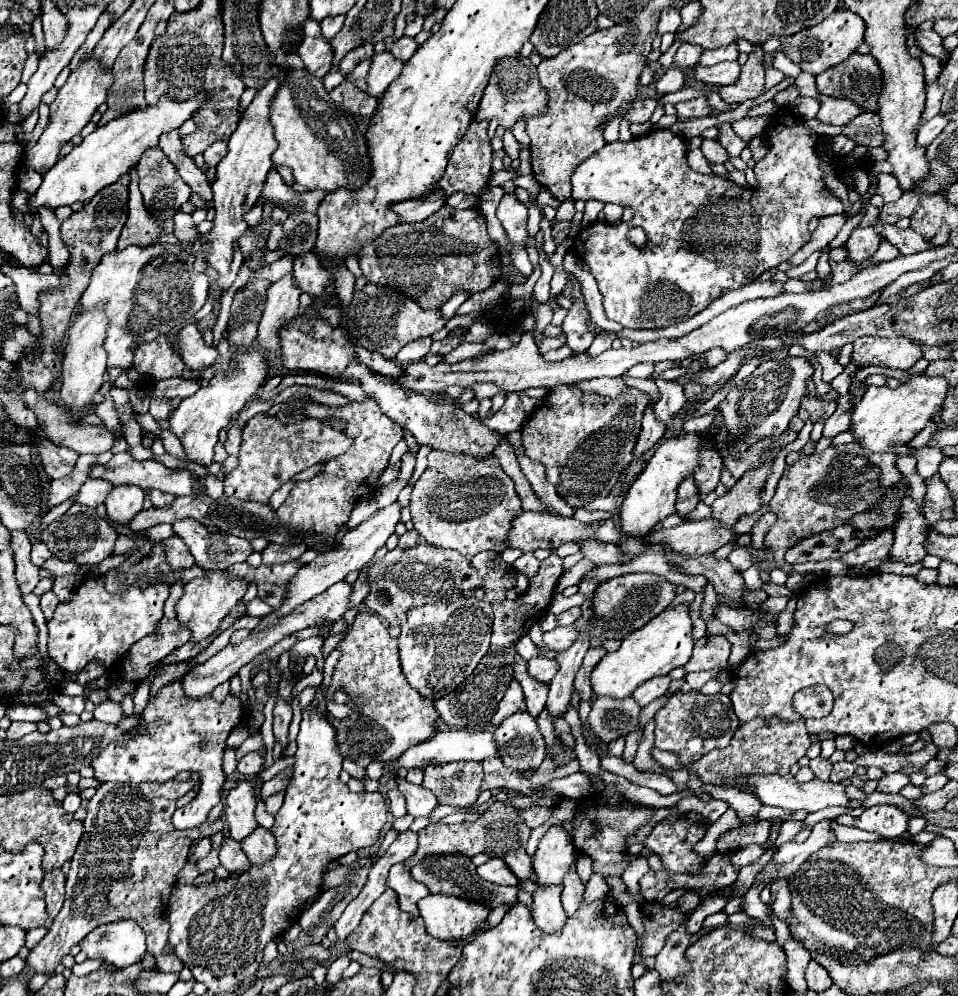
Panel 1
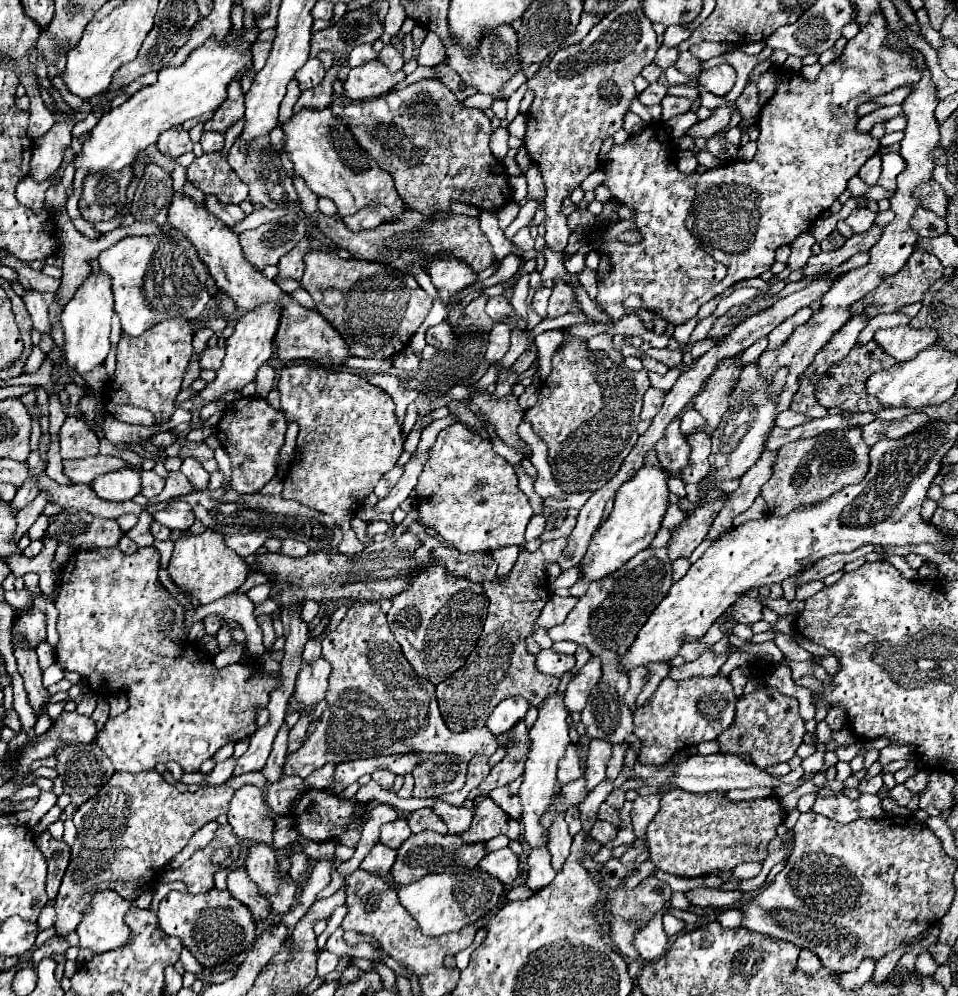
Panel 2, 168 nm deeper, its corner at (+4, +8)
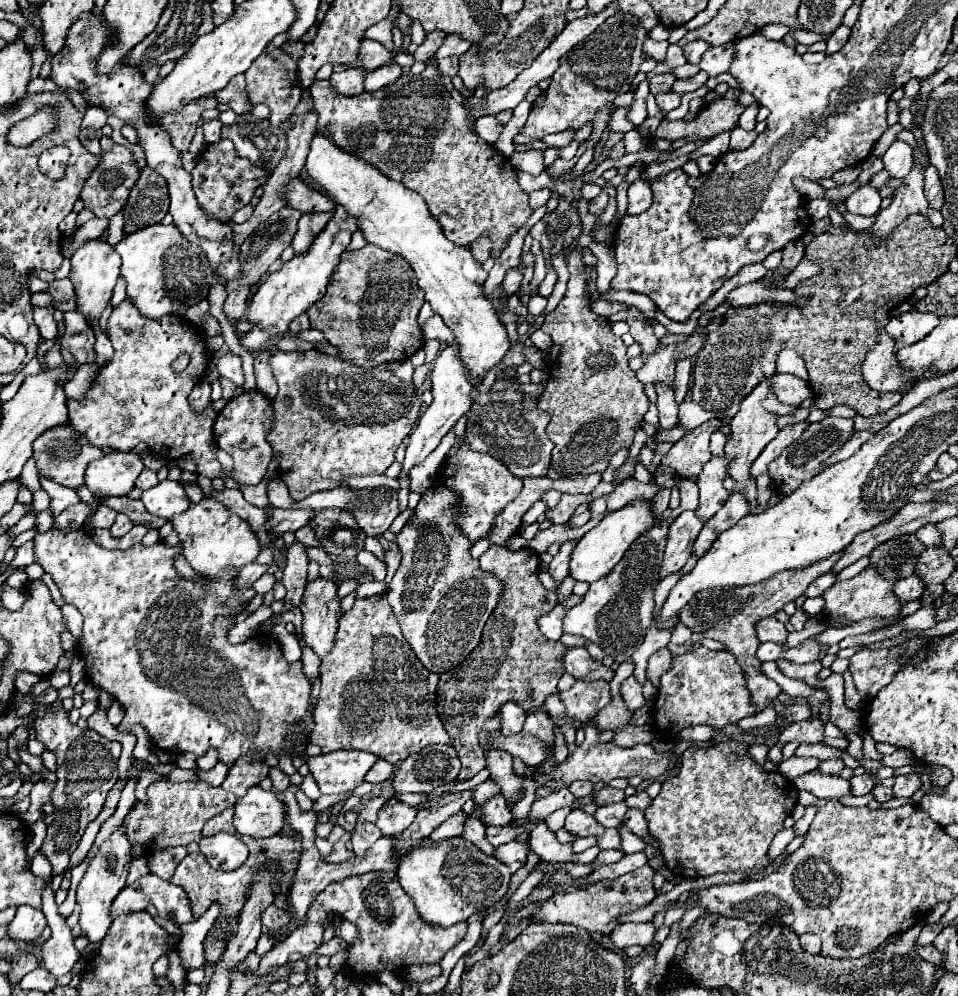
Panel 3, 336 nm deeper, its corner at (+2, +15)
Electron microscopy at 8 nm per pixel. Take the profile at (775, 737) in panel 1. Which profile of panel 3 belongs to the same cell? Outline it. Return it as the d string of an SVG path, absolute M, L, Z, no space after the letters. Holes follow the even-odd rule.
M836 553L824 561L818 561L816 565L810 565L808 569L796 569L796 573L788 573L788 571L778 573L776 577L772 577L772 581L764 581L760 585L744 585L740 589L706 589L704 593L698 593L696 597L692 597L692 601L688 601L688 605L684 605L684 609L680 609L680 617L682 617L684 625L688 625L696 633L702 633L704 637L724 643L730 649L730 653L736 655L738 663L744 669L748 689L752 691L754 705L760 711L766 709L768 703L778 697L780 687L760 671L762 663L756 659L756 649L758 649L758 637L756 637L756 629L754 629L756 621L760 621L764 617L774 617L778 611L784 609L786 603L804 595L806 587L820 575L828 573L828 569L832 569L832 565L838 559L840 559L840 553Z

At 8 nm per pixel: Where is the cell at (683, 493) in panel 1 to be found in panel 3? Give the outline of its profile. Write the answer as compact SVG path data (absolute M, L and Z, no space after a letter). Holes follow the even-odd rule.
M656 383L656 407L658 407L658 421L662 429L672 429L678 423L678 405L674 401L674 391L670 385Z

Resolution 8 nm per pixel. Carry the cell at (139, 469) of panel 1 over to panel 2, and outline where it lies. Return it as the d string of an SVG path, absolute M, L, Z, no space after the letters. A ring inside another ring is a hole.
M96 454L92 458L82 458L82 460L64 460L64 474L74 484L90 484L96 476L116 472L122 468L132 468L132 466L118 456Z

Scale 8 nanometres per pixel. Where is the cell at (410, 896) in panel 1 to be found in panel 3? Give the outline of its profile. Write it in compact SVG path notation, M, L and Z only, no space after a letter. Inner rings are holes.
M358 821L354 825L354 833L352 833L352 845L354 845L354 853L360 855L364 851L368 851L376 839L380 839L382 833L374 823L366 823L366 821Z

